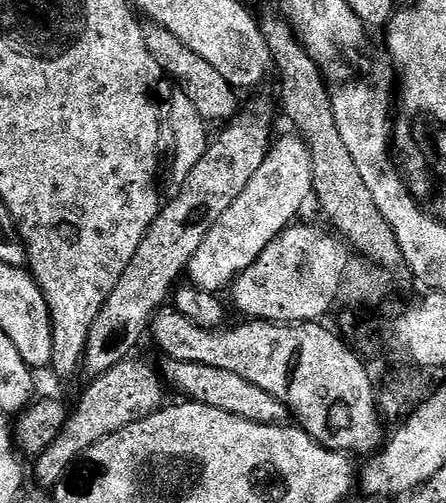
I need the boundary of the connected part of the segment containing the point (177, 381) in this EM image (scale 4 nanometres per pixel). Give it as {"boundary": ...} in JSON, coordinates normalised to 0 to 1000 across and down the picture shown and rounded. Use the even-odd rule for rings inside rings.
{"boundary":[[[383,716],[370,718],[370,728],[363,728],[363,744],[370,753],[381,761],[386,757],[386,767],[395,775],[406,775],[413,781],[410,789],[415,793],[451,799],[453,803],[471,803],[480,811],[498,811],[498,819],[516,819],[525,827],[543,827],[552,835],[570,835],[570,843],[596,843],[599,847],[641,847],[650,839],[650,817],[646,805],[632,795],[623,795],[614,787],[605,787],[605,779],[594,779],[590,771],[578,771],[578,763],[561,763],[561,755],[543,755],[543,748],[531,748],[525,740],[507,740],[507,732],[471,732],[462,724],[435,724],[433,720],[388,720]]]}

